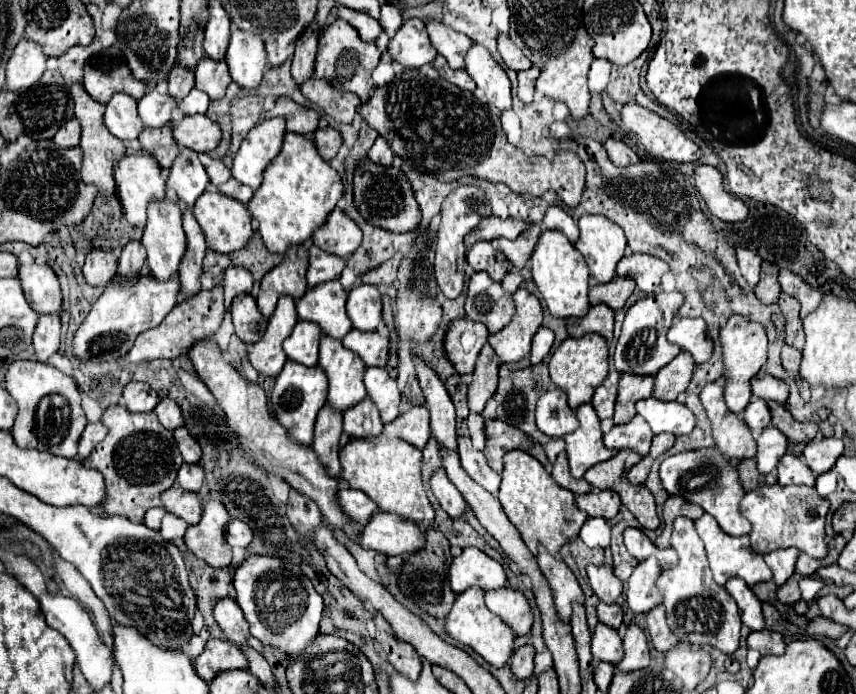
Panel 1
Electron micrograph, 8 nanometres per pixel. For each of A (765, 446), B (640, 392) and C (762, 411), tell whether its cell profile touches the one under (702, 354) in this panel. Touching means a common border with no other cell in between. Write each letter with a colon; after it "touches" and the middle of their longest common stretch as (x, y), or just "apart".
A: apart
B: apart
C: apart

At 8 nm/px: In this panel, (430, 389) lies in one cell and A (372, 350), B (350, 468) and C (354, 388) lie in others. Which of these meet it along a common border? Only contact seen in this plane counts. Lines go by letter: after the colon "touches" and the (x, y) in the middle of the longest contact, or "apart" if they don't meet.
A: apart
B: touches (428, 420)
C: apart

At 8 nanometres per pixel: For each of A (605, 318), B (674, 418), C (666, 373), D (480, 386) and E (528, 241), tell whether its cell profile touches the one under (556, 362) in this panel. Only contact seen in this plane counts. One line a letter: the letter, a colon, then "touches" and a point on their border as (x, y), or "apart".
A: touches (590, 333)
B: apart
C: apart
D: apart
E: apart

